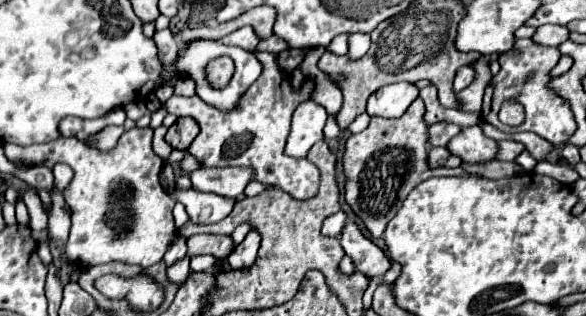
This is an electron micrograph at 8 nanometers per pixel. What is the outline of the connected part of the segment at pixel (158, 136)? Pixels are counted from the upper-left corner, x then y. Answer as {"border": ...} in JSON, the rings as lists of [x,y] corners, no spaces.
{"border":[[[161,125],[155,129],[155,135],[153,135],[153,151],[161,157],[161,159],[167,159],[169,153],[173,151],[173,147],[165,141],[165,133],[167,133],[167,127]]]}

